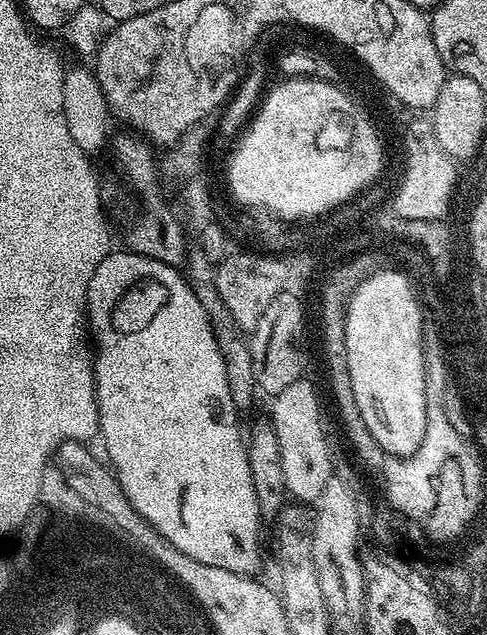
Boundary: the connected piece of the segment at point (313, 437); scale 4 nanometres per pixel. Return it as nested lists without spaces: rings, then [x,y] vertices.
[[[304,378],[285,386],[271,403],[269,422],[277,434],[277,446],[281,450],[281,470],[285,474],[288,493],[299,500],[318,501],[321,490],[333,478],[331,452],[323,437],[323,424],[319,421],[319,392]]]

